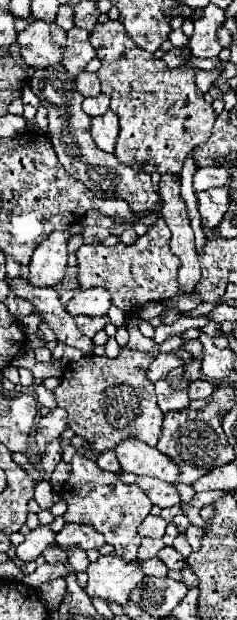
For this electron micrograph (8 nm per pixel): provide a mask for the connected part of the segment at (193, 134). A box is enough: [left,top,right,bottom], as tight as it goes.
[90,21,216,173]

